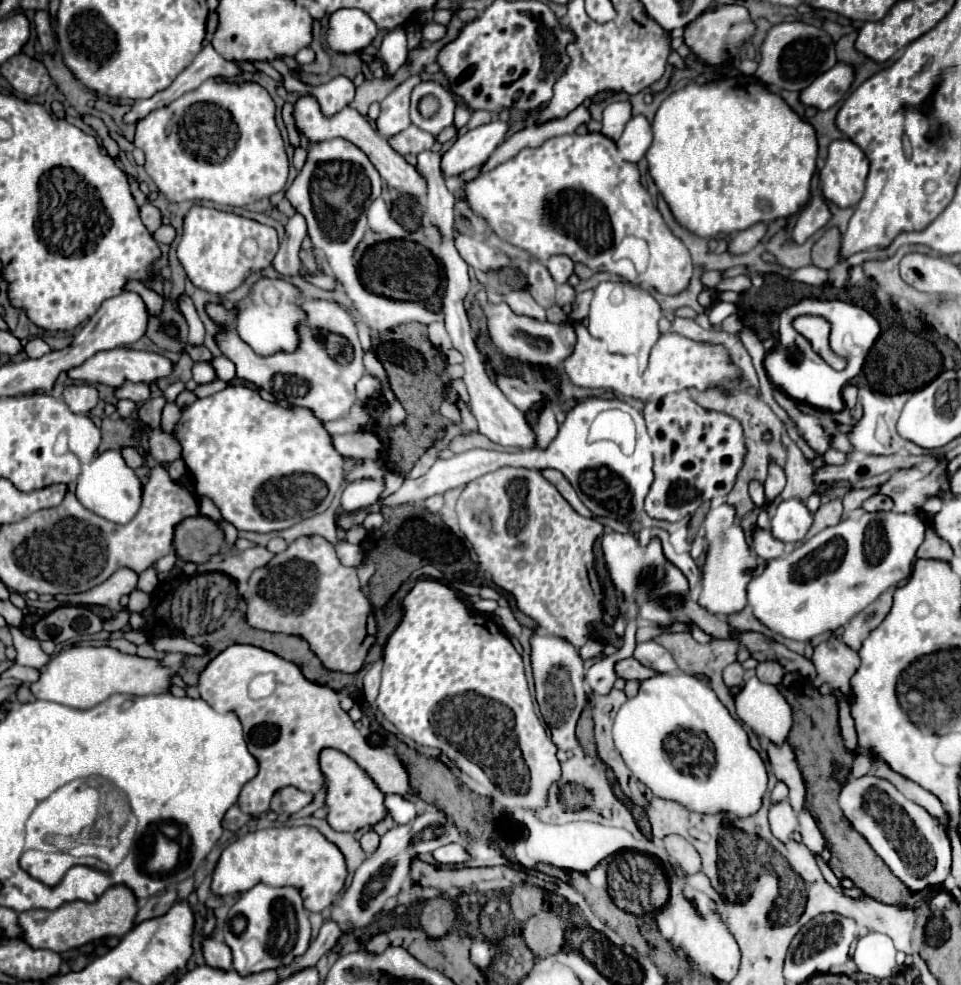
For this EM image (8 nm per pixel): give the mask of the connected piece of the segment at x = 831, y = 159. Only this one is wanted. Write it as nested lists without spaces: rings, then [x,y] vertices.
[[[835,140],[829,146],[829,156],[819,172],[823,196],[839,208],[849,208],[859,202],[869,174],[869,160],[851,140]]]

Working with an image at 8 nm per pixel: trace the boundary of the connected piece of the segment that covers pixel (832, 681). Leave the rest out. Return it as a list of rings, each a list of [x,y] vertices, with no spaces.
[[[829,638],[827,642],[815,648],[811,660],[817,670],[817,678],[813,680],[813,684],[829,684],[831,688],[839,690],[851,704],[855,700],[851,678],[861,666],[859,654],[851,650],[847,644],[843,644],[839,638]]]

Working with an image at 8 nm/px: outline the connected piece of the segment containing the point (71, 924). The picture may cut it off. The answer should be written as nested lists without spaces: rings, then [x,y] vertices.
[[[111,886],[97,902],[89,904],[83,900],[65,902],[57,910],[29,910],[17,916],[17,924],[21,928],[21,940],[25,940],[31,948],[47,948],[57,954],[67,952],[67,948],[79,948],[93,940],[125,936],[133,928],[133,918],[137,914],[135,896],[125,886]]]

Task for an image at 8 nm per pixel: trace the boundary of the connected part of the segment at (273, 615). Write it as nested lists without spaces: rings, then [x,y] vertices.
[[[303,536],[289,544],[285,552],[275,554],[267,566],[251,574],[247,590],[241,596],[247,602],[249,626],[305,638],[329,670],[359,672],[375,642],[373,606],[359,586],[357,568],[341,566],[335,546],[321,536]]]

